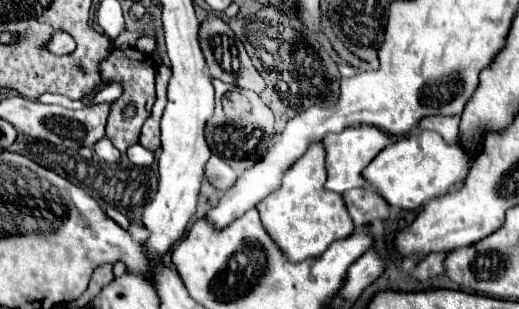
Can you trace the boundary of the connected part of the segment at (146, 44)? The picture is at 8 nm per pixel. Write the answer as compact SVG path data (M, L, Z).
M146 36L146 38L140 38L138 44L136 44L136 50L144 52L144 54L152 54L158 50L158 40L154 36Z

